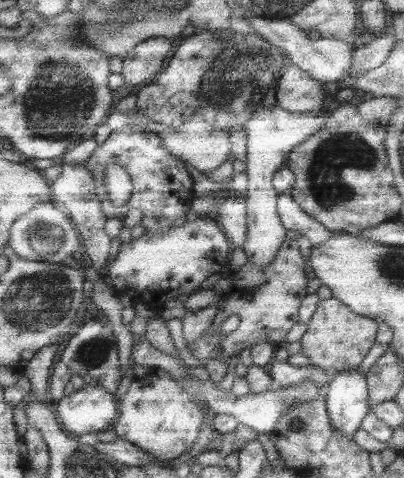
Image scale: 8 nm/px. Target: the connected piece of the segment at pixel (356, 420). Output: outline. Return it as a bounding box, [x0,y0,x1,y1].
[324,371,370,436]

